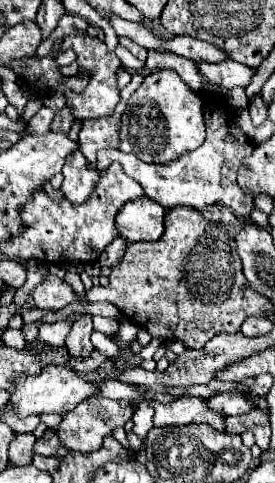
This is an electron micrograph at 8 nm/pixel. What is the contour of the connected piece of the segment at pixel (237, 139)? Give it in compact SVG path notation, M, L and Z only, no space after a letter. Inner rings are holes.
M206 99L204 119L206 119L206 141L198 149L186 151L182 157L170 163L164 163L164 165L144 163L134 153L124 153L120 149L102 149L102 153L98 153L98 171L106 171L110 163L118 161L124 167L126 175L134 177L134 181L142 185L144 195L164 205L166 209L174 205L188 205L194 209L202 209L212 203L222 203L230 207L238 217L248 217L250 211L254 209L252 205L254 197L238 189L236 173L242 165L242 159L252 153L254 143L234 123L234 115L230 109L218 109L210 105L208 99Z

